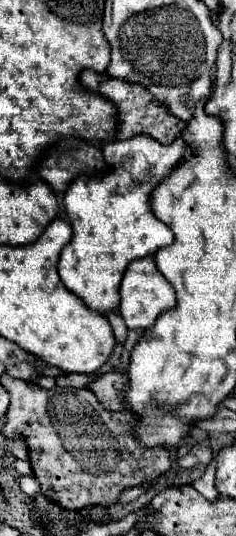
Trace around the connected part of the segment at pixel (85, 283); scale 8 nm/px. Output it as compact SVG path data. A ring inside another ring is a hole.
M145 133L133 135L125 141L109 141L103 147L103 159L109 167L109 173L103 175L79 175L73 179L73 183L67 187L63 205L69 217L69 223L73 227L73 239L63 247L59 257L59 277L63 285L73 291L77 297L81 297L91 309L105 315L105 311L113 311L119 307L119 283L127 269L127 265L137 257L153 255L159 247L165 247L173 241L173 231L159 221L149 203L149 195L153 187L165 177L165 173L177 165L177 161L183 157L185 147L183 139L177 137L171 145L161 145L159 141L151 139Z

